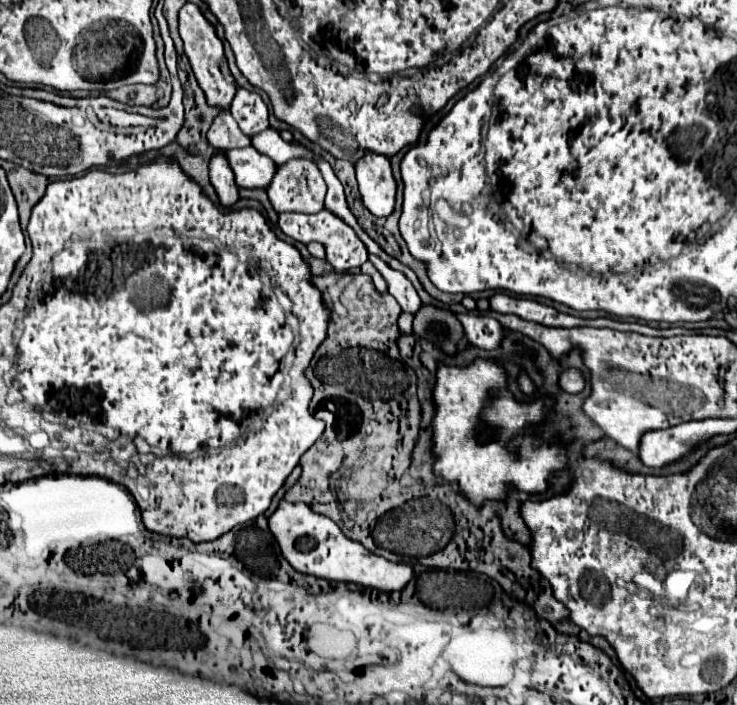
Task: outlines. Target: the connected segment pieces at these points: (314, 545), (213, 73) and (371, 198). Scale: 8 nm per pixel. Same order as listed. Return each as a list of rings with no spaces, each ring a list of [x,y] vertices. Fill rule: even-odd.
[[[282,501],[268,523],[282,555],[300,573],[330,581],[350,581],[378,591],[400,591],[412,579],[410,565],[394,563],[384,559],[382,555],[368,551],[362,543],[348,539],[332,519],[314,513],[306,503]]]
[[[188,1],[180,9],[178,29],[180,29],[180,37],[184,41],[184,53],[190,59],[192,71],[194,71],[194,75],[198,79],[198,85],[206,93],[208,103],[228,109],[230,103],[232,103],[232,97],[236,93],[236,83],[234,83],[234,77],[232,77],[232,73],[228,69],[224,49],[222,49],[222,41],[216,37],[216,31],[212,27],[212,23],[202,15],[202,11],[200,11],[200,7],[196,3]]]
[[[364,155],[356,163],[356,179],[366,209],[376,217],[388,217],[396,201],[396,181],[386,155]]]

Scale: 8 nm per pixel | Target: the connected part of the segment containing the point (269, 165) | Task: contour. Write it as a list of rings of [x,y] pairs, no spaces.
[[[252,145],[244,149],[230,149],[228,161],[236,175],[236,185],[248,189],[266,189],[266,183],[274,179],[274,171],[278,171],[278,165],[270,157],[258,153]]]

